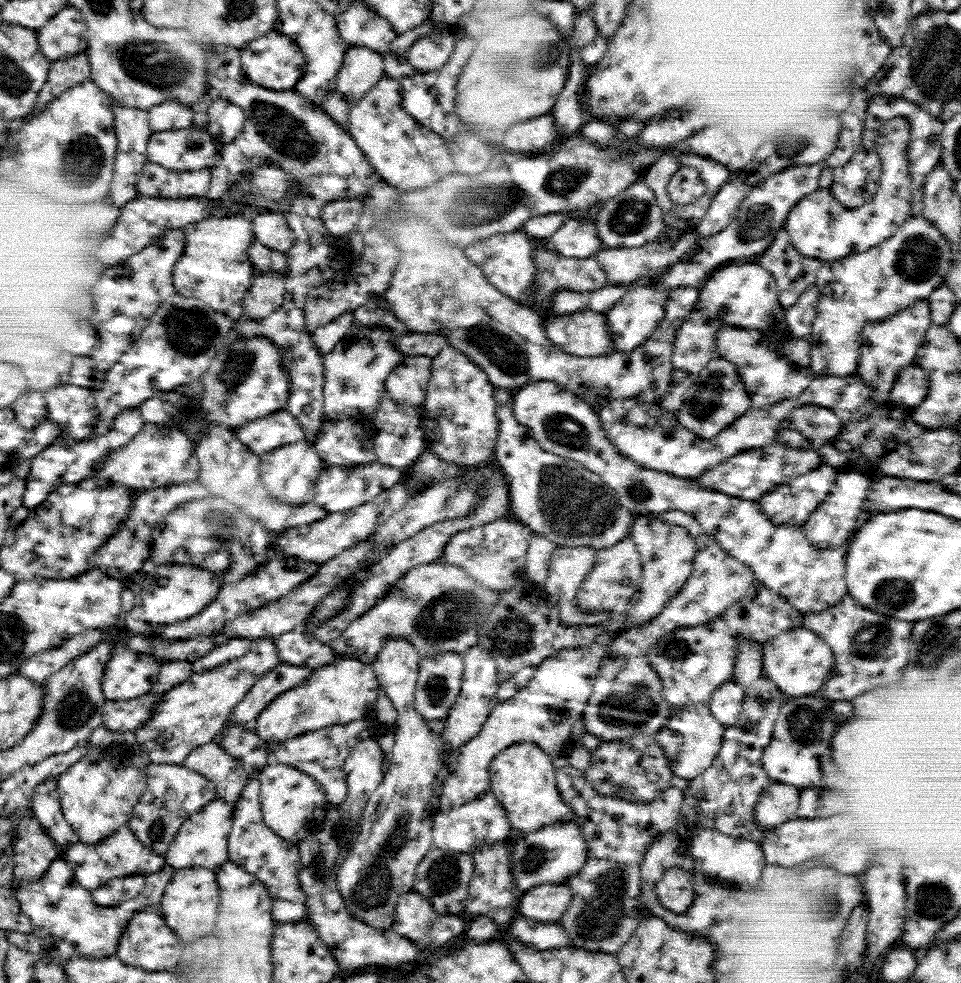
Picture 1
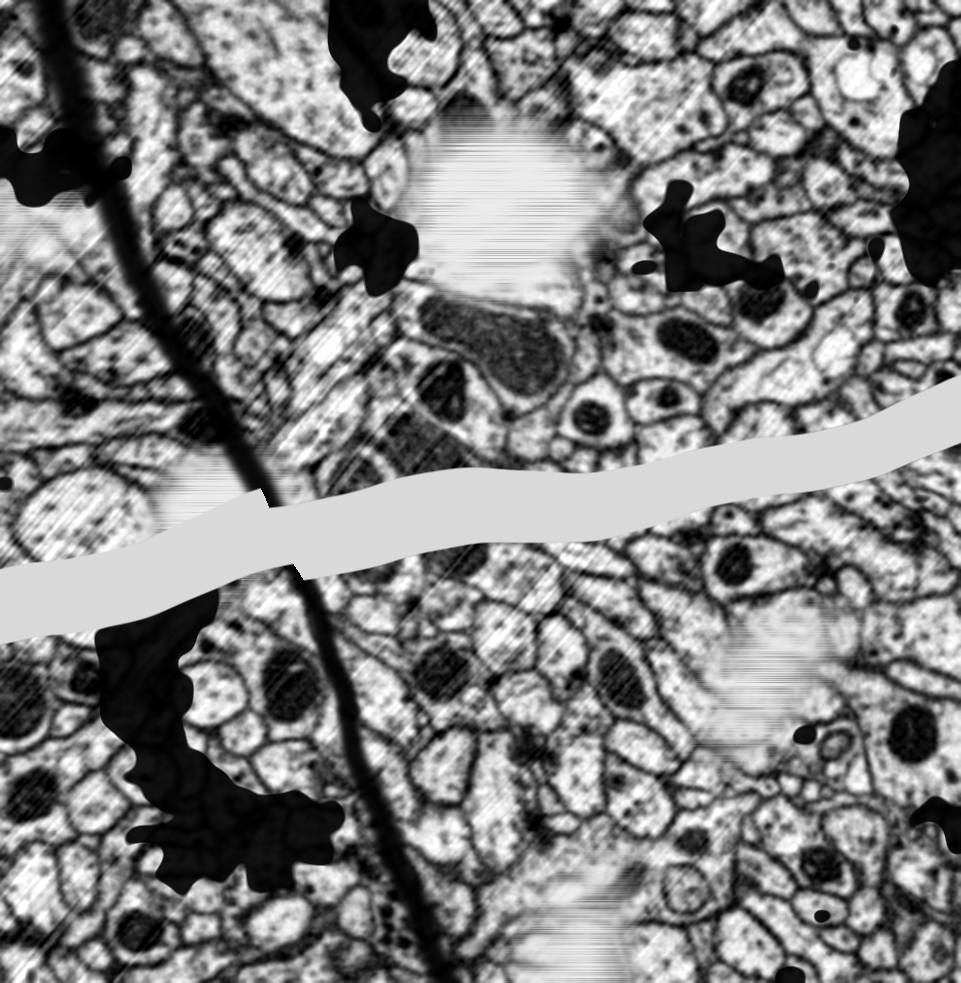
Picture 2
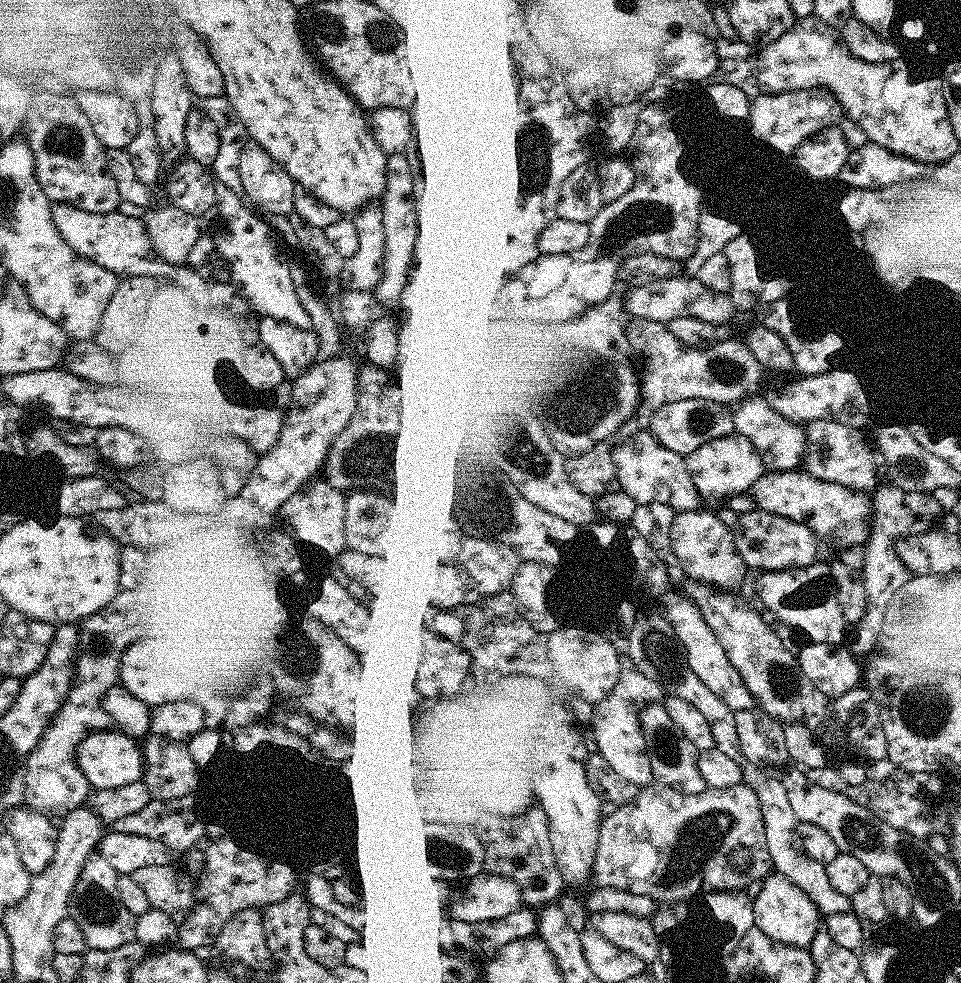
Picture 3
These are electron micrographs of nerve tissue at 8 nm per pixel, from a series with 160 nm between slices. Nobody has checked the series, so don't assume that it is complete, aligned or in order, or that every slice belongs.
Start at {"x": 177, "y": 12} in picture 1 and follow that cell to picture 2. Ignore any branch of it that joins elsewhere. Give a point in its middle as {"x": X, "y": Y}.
{"x": 807, "y": 6}

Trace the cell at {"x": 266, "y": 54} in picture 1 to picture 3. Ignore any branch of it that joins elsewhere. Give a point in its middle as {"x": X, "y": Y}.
{"x": 688, "y": 56}

